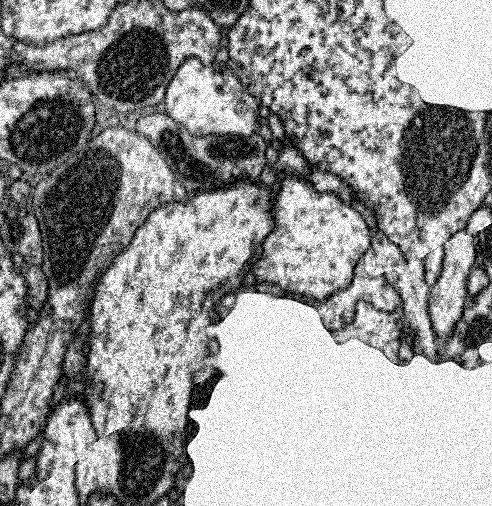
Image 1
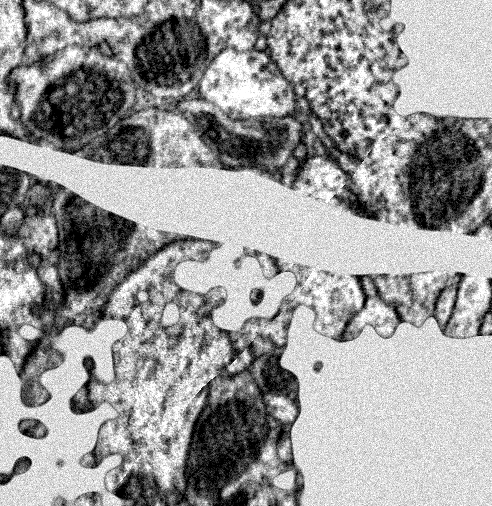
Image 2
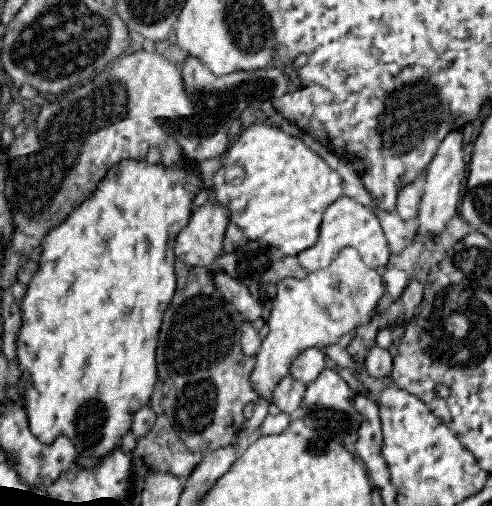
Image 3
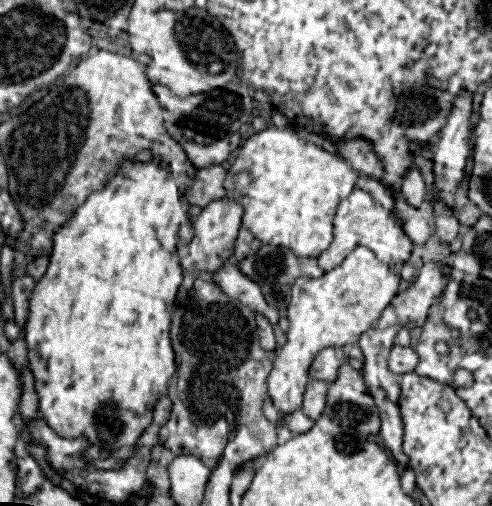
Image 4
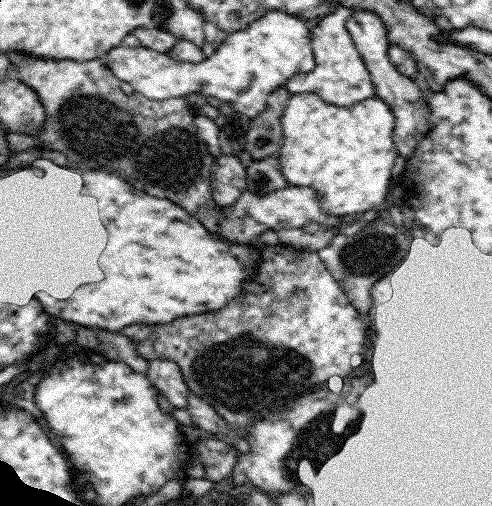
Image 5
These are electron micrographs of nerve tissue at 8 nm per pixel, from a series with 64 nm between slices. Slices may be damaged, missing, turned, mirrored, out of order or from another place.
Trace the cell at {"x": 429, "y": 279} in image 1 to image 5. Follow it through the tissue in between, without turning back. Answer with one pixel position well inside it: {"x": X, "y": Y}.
{"x": 406, "y": 67}

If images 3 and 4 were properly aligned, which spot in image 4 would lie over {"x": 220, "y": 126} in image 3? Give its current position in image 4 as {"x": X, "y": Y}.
{"x": 223, "y": 132}

